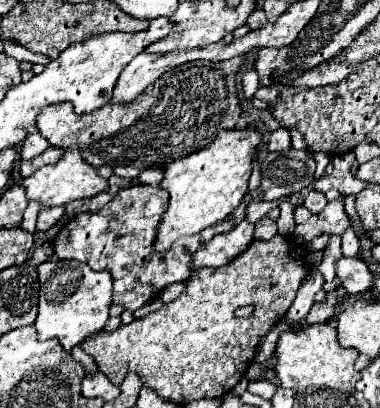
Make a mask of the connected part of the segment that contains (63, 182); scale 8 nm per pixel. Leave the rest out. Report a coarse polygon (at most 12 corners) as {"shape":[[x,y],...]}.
{"shape":[[69,147],[57,165],[21,179],[41,209],[107,191]]}

